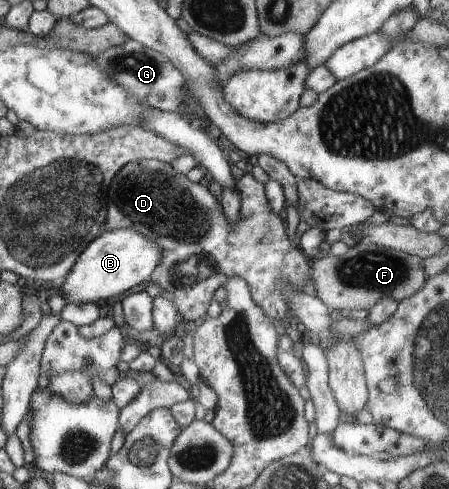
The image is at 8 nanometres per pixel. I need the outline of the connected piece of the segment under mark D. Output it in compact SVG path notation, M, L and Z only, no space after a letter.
M156 159L130 161L111 178L106 195L107 216L102 229L130 229L155 242L160 249L160 258L148 280L164 292L172 294L172 302L181 320L189 325L196 324L205 317L206 308L213 300L212 294L230 277L237 276L244 280L252 300L274 321L289 316L289 306L277 289L277 279L287 279L289 286L295 291L301 291L302 286L311 279L310 261L288 241L282 220L268 206L265 184L254 180L250 170L244 166L244 174L235 182L235 188L241 196L239 213L235 221L230 222L222 210L222 205L204 185L193 183L185 174L175 171L170 163Z

